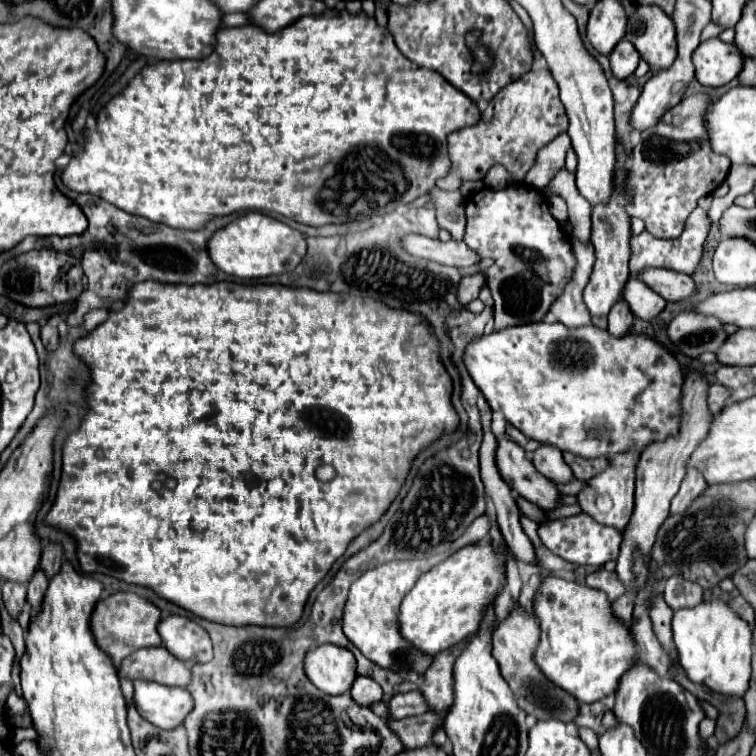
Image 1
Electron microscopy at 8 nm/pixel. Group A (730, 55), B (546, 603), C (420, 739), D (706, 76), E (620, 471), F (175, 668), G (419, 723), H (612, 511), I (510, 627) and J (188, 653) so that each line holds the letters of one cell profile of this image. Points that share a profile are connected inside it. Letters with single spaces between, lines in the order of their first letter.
A D
B
C G
E H
F
I
J

